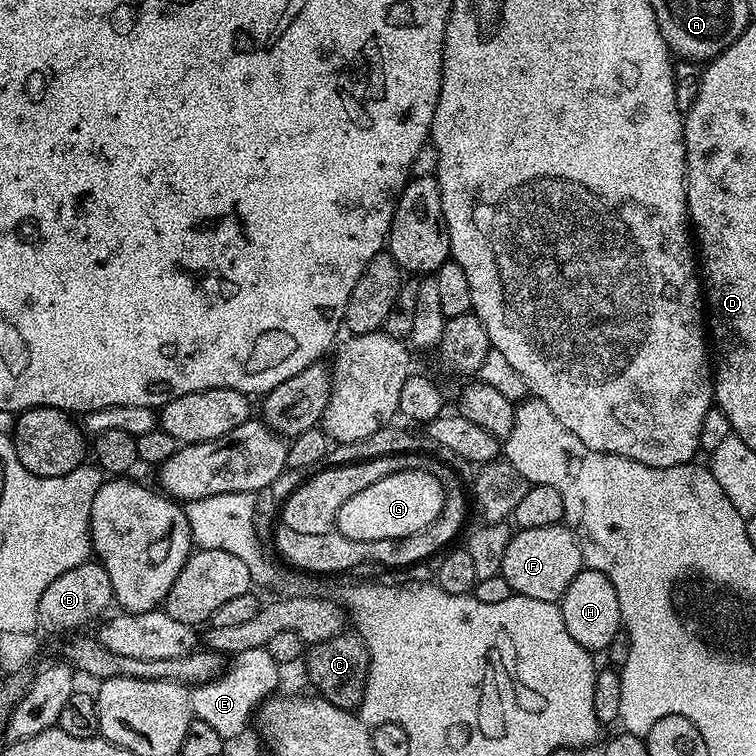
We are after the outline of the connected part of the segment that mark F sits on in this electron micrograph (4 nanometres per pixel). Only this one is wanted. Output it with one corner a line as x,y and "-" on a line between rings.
559,523
554,526
519,529
513,535
510,546
506,546
506,558
502,558
500,575
506,578
506,582
510,582
515,595
538,598
542,602
554,604
564,597
566,586
570,586
570,582
574,582
574,578
584,567
584,551
580,548
580,540
575,531
563,523

